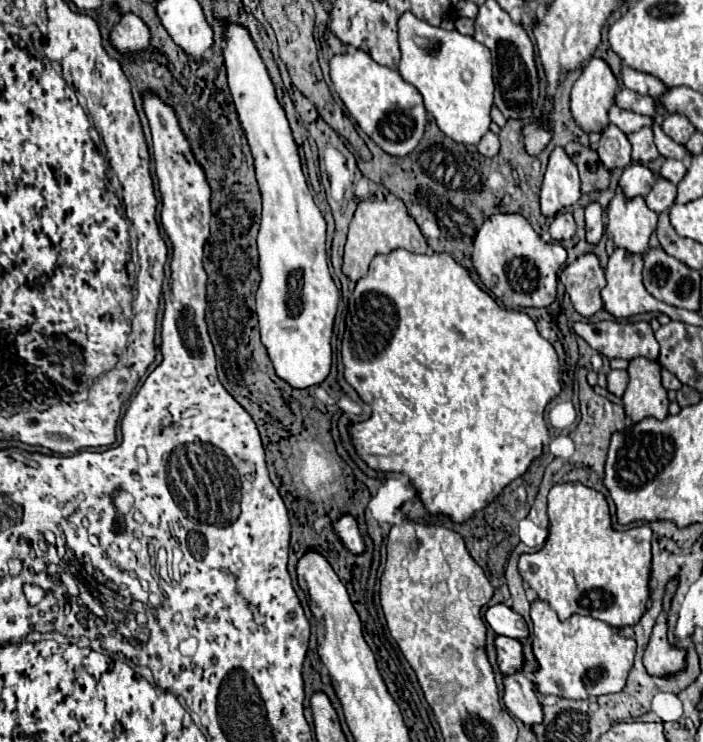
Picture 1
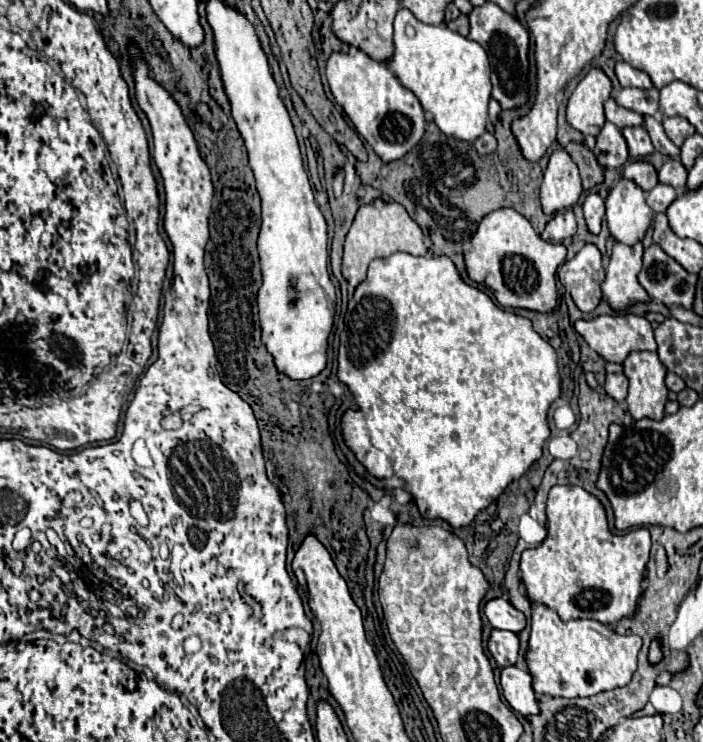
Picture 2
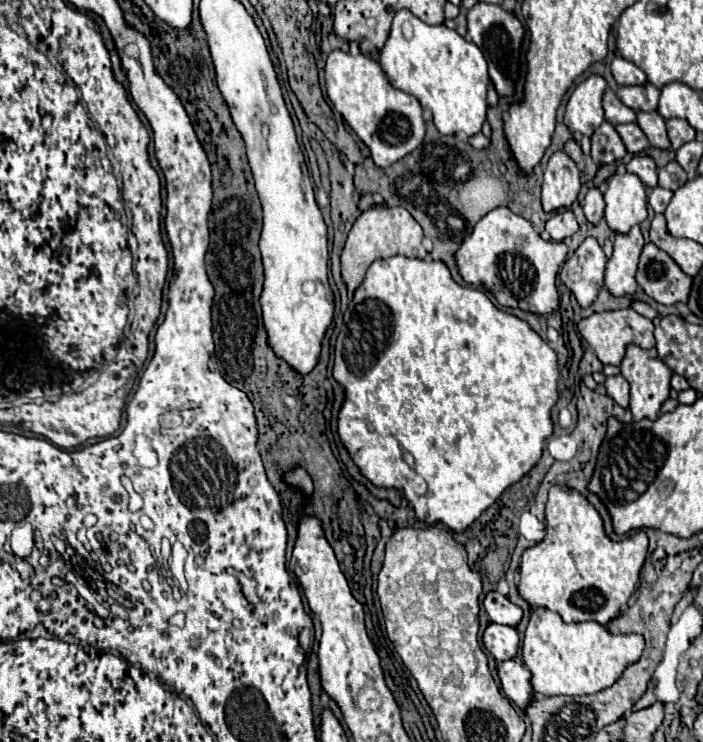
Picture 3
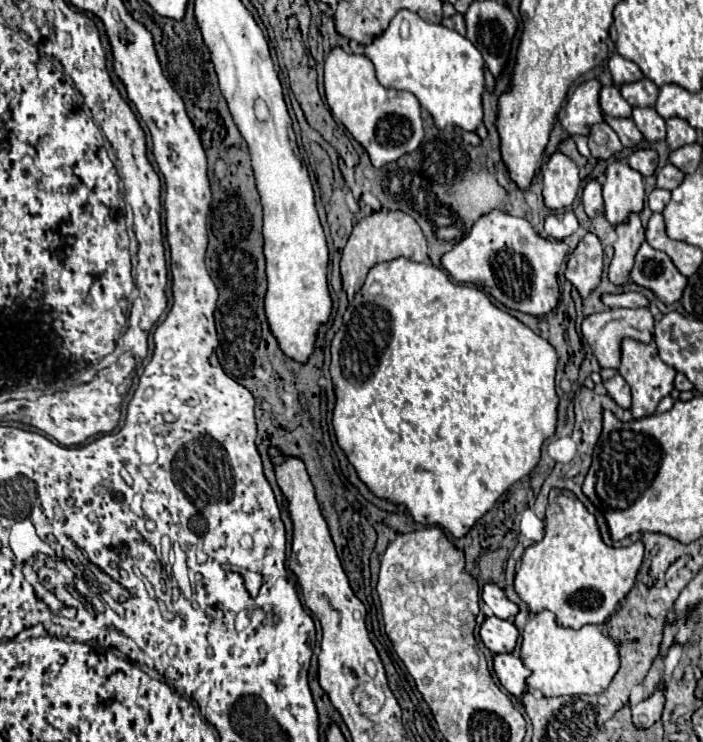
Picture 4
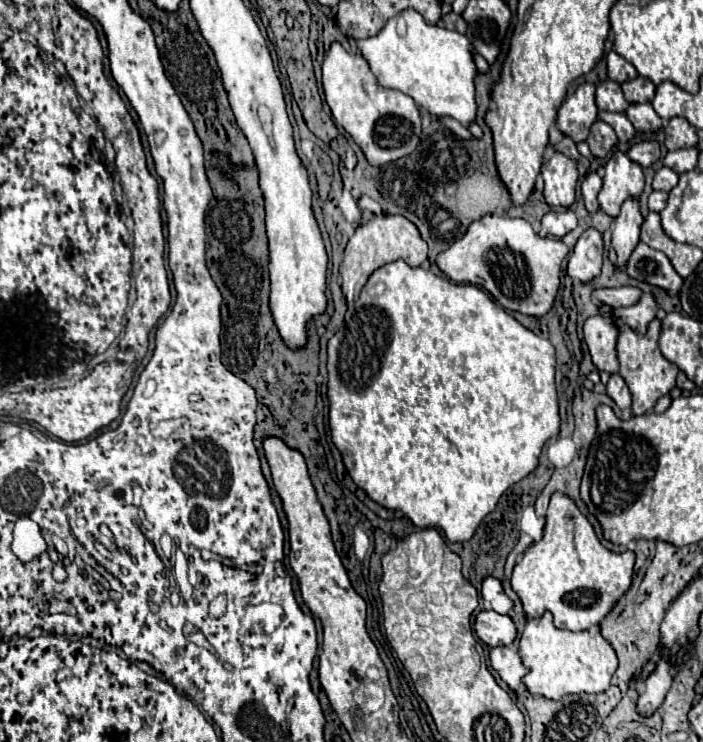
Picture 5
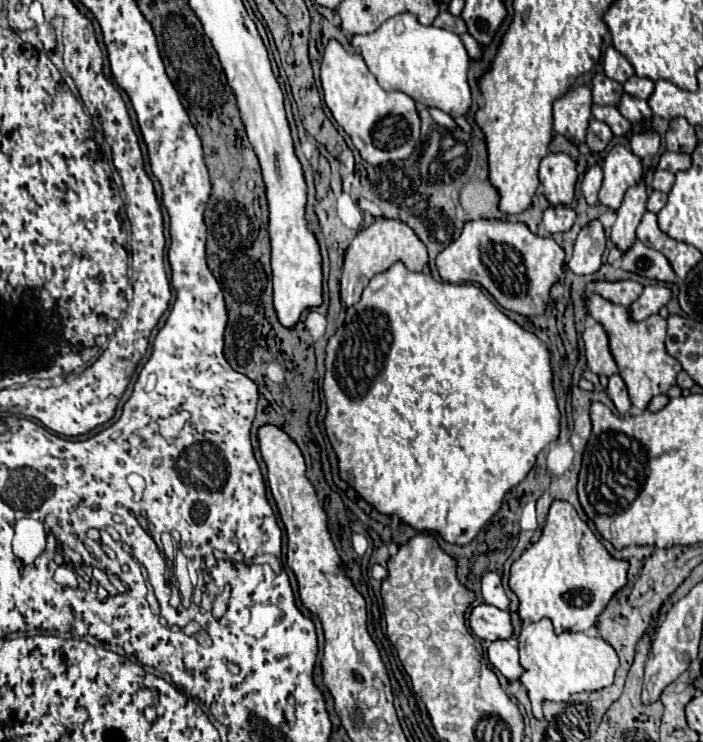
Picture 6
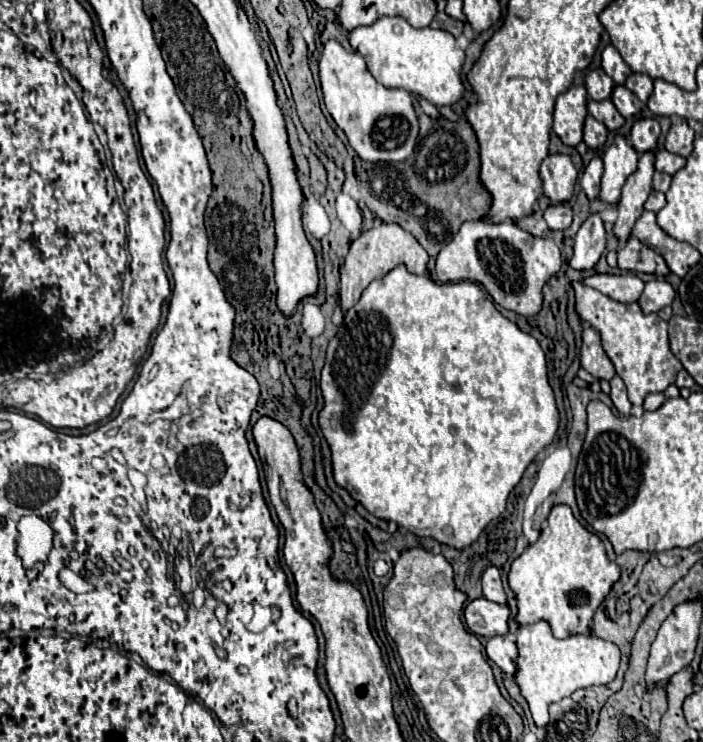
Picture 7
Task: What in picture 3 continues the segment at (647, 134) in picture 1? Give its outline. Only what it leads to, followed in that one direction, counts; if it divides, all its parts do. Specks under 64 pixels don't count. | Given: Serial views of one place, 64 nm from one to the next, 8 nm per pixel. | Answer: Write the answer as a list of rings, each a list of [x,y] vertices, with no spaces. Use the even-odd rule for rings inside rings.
[[[618,124],[616,130],[618,130],[620,138],[624,140],[630,154],[640,154],[642,150],[646,150],[650,146],[648,138],[644,136],[644,132],[638,124]]]

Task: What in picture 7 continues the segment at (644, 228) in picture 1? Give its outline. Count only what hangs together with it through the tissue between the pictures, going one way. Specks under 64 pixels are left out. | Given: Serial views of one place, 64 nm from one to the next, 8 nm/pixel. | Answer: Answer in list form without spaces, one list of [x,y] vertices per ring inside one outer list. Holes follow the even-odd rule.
[[[616,136],[614,142],[606,148],[602,162],[604,162],[604,176],[602,176],[600,200],[606,204],[616,204],[620,200],[624,182],[632,172],[636,172],[638,152],[626,142],[626,138]]]

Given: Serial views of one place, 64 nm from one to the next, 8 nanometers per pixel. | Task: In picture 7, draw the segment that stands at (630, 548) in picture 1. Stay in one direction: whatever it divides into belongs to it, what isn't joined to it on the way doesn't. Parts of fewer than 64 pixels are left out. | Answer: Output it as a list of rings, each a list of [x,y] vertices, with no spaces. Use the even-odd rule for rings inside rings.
[[[552,506],[538,542],[530,544],[514,562],[508,584],[518,600],[518,624],[546,620],[556,638],[588,634],[596,608],[620,580],[620,566],[608,560],[602,540],[588,532],[572,514],[570,506]]]

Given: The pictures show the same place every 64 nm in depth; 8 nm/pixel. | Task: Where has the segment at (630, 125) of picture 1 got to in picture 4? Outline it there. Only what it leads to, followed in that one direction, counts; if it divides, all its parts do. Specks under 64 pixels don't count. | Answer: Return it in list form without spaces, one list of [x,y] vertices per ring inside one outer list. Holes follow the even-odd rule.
[[[604,86],[600,92],[600,106],[604,114],[612,118],[630,118],[632,116],[632,106],[624,102],[616,86]]]

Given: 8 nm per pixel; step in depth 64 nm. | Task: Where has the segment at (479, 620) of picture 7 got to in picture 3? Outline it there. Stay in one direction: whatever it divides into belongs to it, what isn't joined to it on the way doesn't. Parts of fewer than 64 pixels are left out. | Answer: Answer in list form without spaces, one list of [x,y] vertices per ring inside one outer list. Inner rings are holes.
[[[490,624],[484,632],[484,646],[498,662],[510,660],[518,652],[518,632],[510,626]]]

